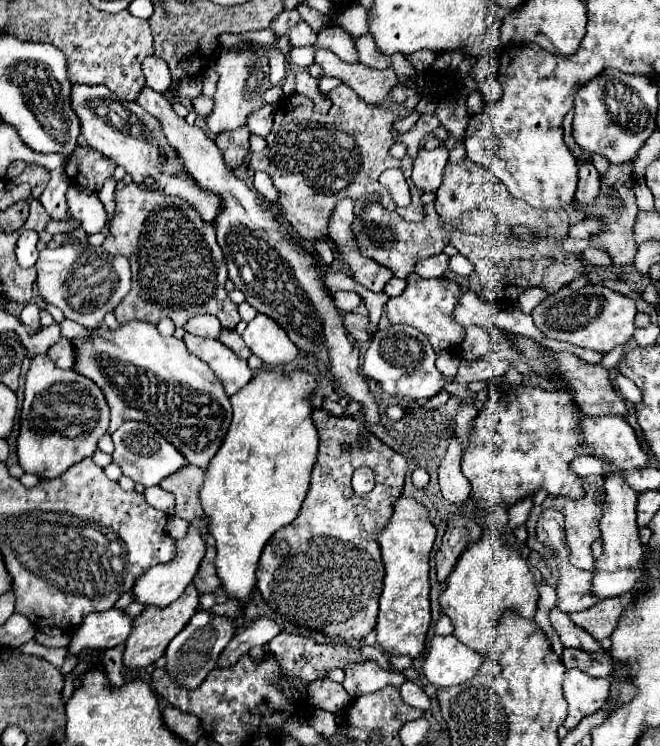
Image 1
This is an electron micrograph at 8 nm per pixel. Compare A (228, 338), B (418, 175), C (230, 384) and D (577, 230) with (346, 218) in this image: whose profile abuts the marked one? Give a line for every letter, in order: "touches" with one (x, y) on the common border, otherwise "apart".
A: apart
B: apart
C: apart
D: apart

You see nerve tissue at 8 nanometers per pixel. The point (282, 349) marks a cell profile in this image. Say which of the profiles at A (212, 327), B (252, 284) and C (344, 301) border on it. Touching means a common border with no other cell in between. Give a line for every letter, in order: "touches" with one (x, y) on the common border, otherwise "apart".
A: apart
B: touches (281, 328)
C: apart

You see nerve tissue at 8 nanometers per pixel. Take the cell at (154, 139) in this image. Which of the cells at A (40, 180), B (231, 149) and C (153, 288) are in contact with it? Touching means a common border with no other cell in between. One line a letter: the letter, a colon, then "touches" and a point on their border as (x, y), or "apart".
A: apart
B: apart
C: touches (192, 205)

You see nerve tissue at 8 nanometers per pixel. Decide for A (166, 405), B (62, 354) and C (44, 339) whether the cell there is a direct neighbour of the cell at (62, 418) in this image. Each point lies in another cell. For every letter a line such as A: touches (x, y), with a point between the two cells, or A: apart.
A: touches (98, 387)
B: touches (55, 364)
C: touches (38, 354)

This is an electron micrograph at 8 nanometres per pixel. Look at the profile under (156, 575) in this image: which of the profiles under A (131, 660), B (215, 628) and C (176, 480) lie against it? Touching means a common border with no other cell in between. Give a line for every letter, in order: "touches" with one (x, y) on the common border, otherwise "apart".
A: touches (173, 601)
B: apart
C: touches (195, 517)

